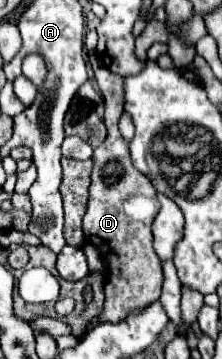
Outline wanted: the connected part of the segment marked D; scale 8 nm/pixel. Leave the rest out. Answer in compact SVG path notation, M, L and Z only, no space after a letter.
M89 53L89 63L93 67L93 77L97 83L99 93L103 95L105 101L105 125L107 125L107 139L103 143L103 147L99 145L93 151L93 171L91 171L91 185L89 185L89 207L87 213L83 217L83 233L85 239L95 245L99 249L99 253L103 253L103 257L109 265L109 273L107 273L107 285L105 285L105 303L103 303L103 311L85 327L83 335L79 339L83 339L93 327L97 327L99 323L107 323L107 321L123 321L127 319L131 313L141 311L145 307L149 307L153 301L159 299L161 295L161 285L163 285L163 271L161 271L161 263L157 253L153 251L153 233L151 233L151 223L155 219L155 215L159 213L159 201L157 201L157 191L151 185L151 181L139 173L133 165L131 165L131 157L129 157L129 147L127 141L121 137L119 133L119 117L123 113L123 77L111 73L105 69L105 65L99 61L97 53Z

